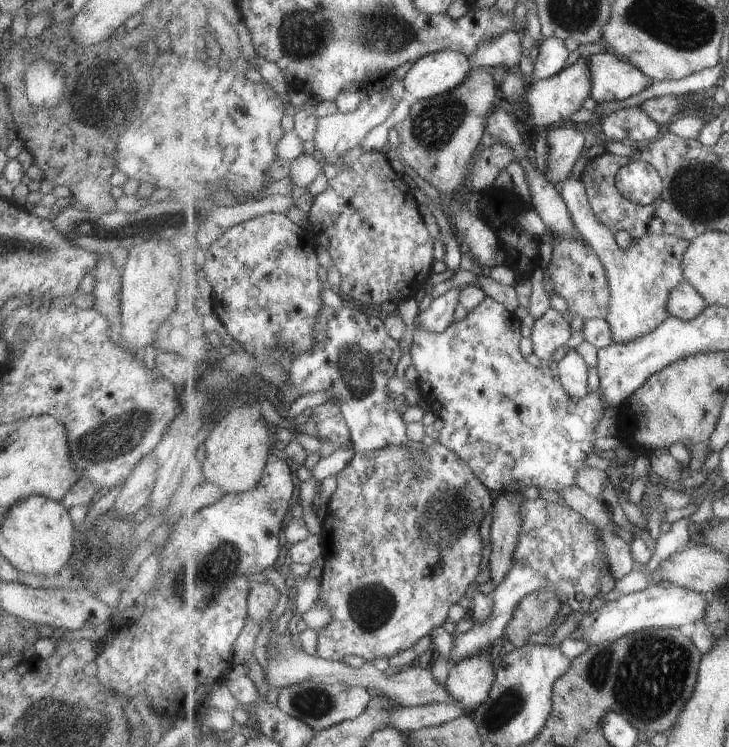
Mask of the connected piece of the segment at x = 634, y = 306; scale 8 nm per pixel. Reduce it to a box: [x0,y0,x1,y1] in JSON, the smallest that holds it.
[560,171,692,344]

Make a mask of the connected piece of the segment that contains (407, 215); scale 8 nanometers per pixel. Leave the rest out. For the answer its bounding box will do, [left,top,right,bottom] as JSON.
[309,150,436,306]

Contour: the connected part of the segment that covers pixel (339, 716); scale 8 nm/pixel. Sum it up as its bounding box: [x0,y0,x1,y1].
[278,679,375,731]

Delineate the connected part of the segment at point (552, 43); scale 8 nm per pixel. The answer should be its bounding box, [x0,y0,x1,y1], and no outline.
[533,36,571,81]

